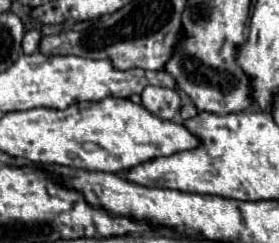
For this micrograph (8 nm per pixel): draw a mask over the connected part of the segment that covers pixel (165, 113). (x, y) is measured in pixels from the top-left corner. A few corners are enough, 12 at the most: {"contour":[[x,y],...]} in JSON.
{"contour":[[147,86],[141,104],[161,120],[173,120],[181,98],[173,88]]}

